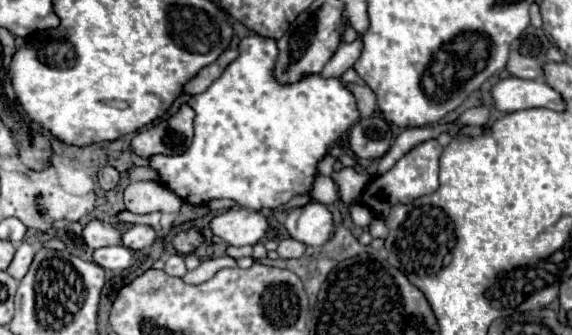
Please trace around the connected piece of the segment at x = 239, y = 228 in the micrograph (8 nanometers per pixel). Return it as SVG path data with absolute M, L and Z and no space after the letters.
M232 208L216 214L210 220L214 236L230 246L246 246L260 242L268 232L268 220L262 212L250 212L246 208Z

